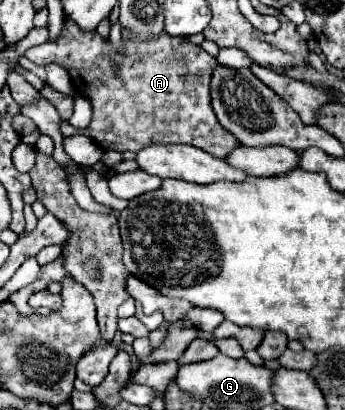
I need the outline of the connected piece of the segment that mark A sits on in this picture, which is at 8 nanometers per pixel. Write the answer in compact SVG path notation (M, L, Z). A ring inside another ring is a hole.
M82 31L82 43L80 37L74 37L76 33L62 33L56 42L45 42L26 51L25 56L38 63L38 65L50 65L56 63L64 67L72 79L82 81L80 91L84 97L92 101L94 117L88 129L74 128L68 121L60 121L60 131L63 137L82 134L92 137L102 149L106 151L140 151L150 145L170 145L170 143L188 143L198 149L204 149L216 157L228 157L236 147L240 147L240 141L234 139L234 135L214 119L214 111L210 105L210 79L212 79L212 65L216 67L216 59L202 51L198 45L184 43L178 37L170 37L168 33L162 33L152 43L140 43L124 41L126 55L114 53L108 39L102 39L98 33L84 33ZM120 69L120 75L114 71Z

